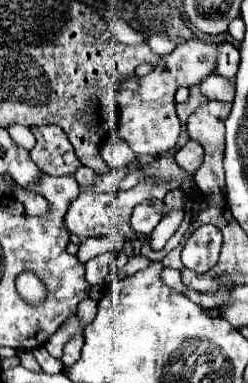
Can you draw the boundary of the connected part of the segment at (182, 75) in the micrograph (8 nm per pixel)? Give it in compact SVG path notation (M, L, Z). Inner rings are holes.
M213 40L181 42L171 54L161 56L159 64L147 76L131 76L119 86L119 112L121 112L119 134L137 156L161 156L175 148L179 130L181 130L179 118L175 114L175 92L177 92L177 88L183 88L183 86L185 88L195 86L195 84L199 84L199 80L203 76L209 76L211 72L215 72L215 48L217 48L217 42L213 42Z

